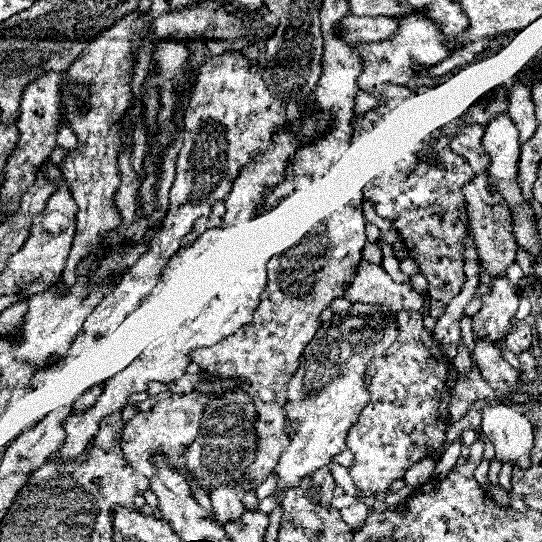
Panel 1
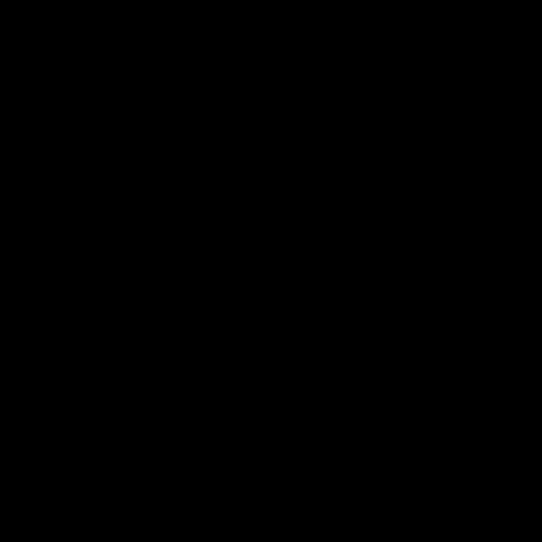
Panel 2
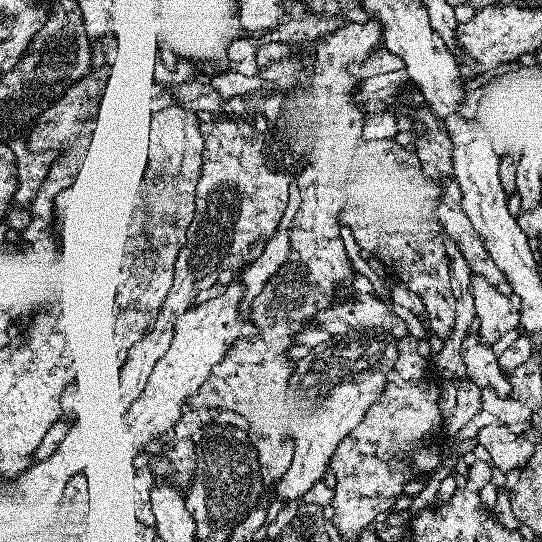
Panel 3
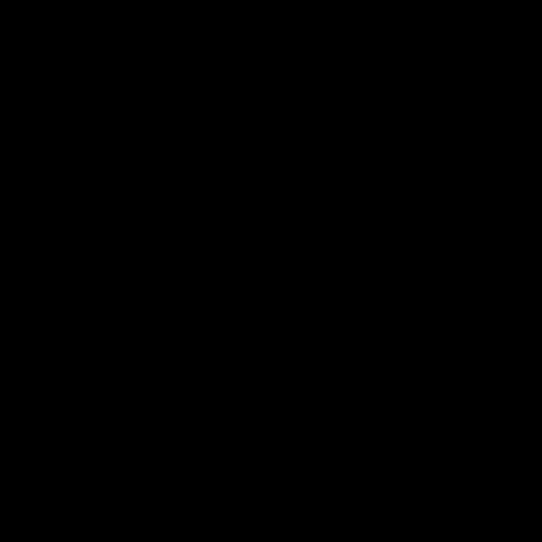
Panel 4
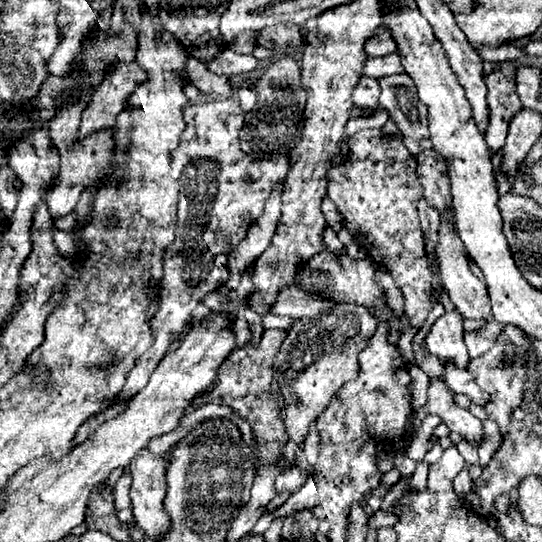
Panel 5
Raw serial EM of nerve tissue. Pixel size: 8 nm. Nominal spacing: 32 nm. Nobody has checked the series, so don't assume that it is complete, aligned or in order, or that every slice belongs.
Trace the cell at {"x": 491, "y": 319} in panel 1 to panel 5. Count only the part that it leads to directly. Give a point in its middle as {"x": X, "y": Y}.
{"x": 471, "y": 298}

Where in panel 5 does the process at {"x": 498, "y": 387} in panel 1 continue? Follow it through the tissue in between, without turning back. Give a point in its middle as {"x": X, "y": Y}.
{"x": 445, "y": 340}

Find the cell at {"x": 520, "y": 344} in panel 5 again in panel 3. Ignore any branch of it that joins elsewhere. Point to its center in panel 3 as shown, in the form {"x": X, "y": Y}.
{"x": 528, "y": 386}

